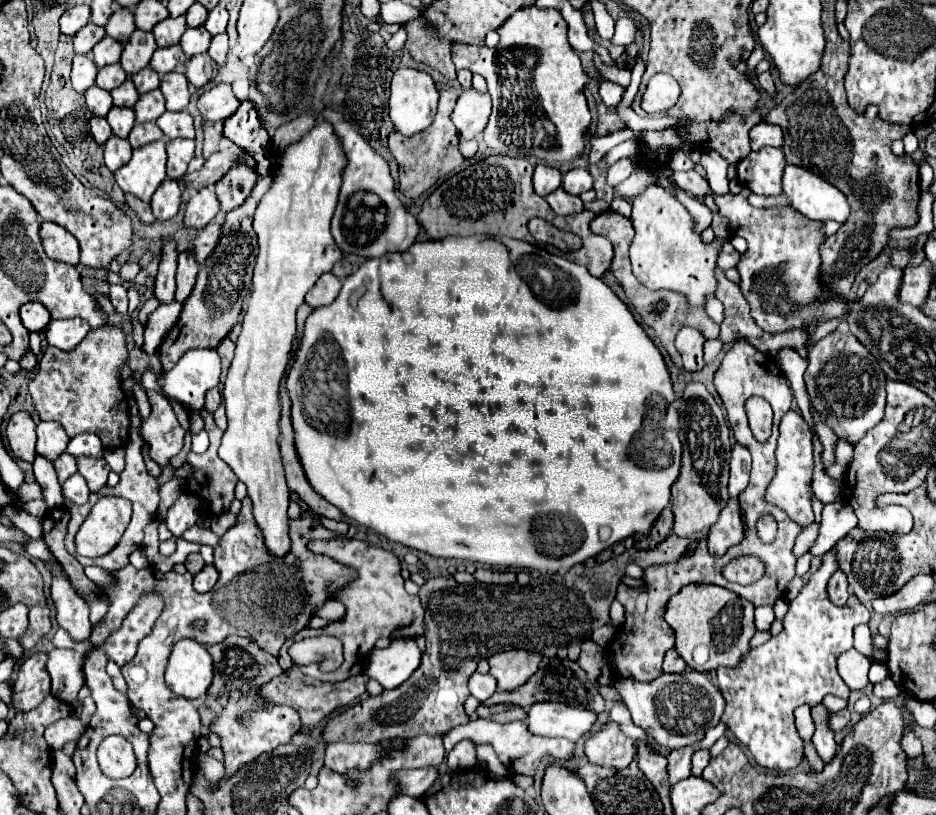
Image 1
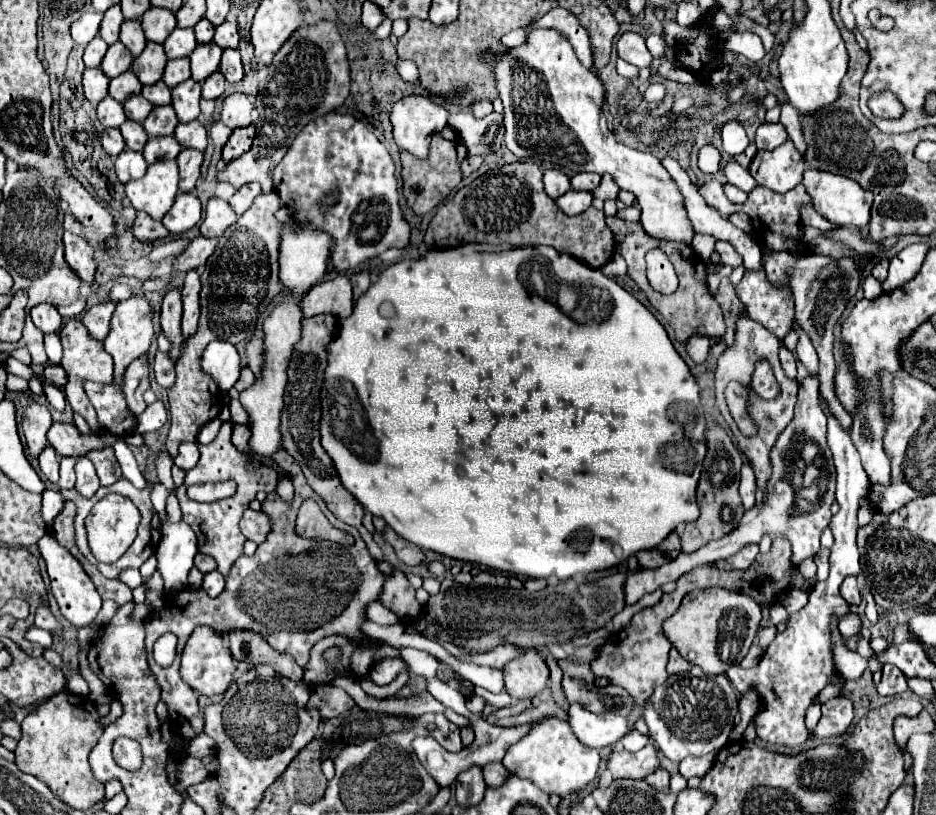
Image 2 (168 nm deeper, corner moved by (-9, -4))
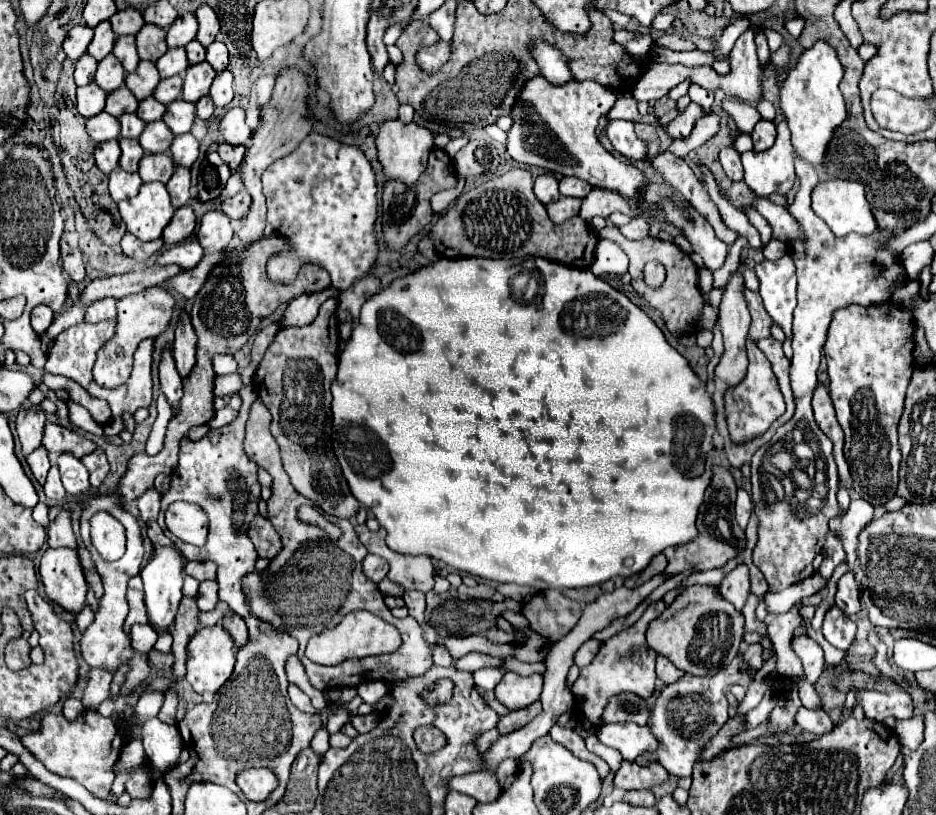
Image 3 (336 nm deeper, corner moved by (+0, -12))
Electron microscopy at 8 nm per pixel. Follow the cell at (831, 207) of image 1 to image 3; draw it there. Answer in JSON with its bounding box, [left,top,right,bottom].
[812,180,876,236]

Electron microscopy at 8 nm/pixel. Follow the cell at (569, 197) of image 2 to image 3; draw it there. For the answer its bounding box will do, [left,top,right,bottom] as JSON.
[546,196,580,224]

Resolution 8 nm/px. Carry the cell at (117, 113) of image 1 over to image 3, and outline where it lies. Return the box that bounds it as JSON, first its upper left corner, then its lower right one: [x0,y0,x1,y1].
[118,138,144,172]

